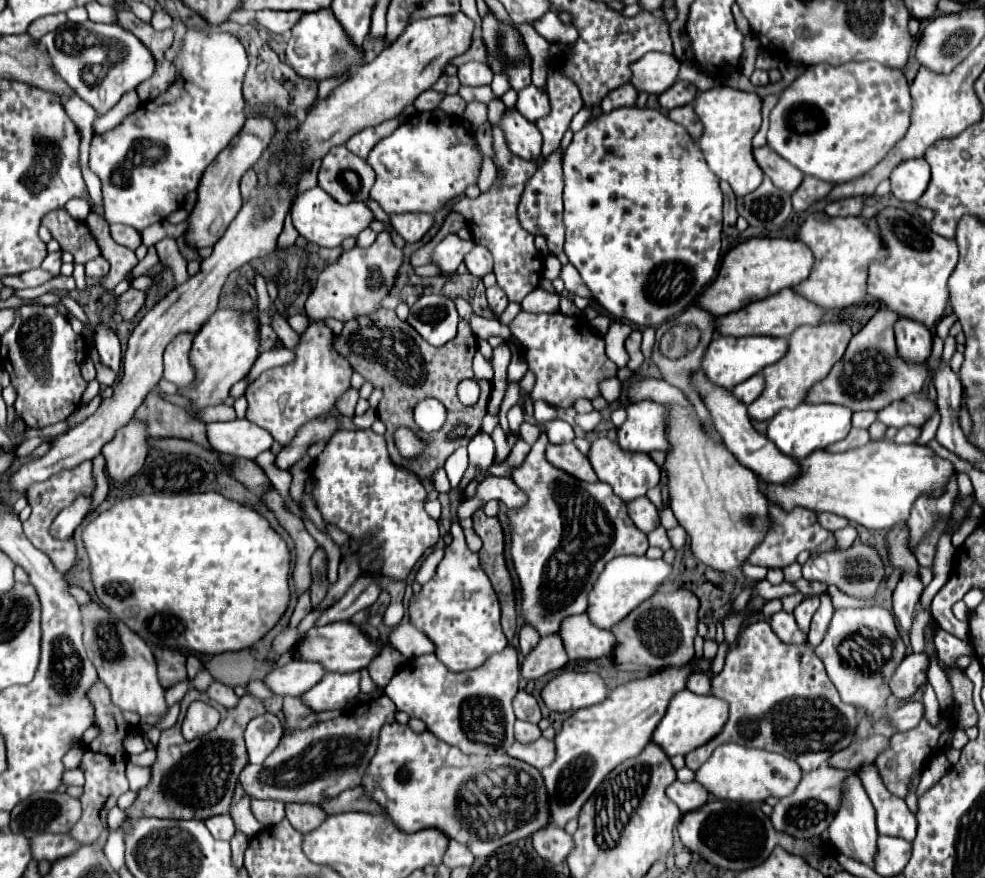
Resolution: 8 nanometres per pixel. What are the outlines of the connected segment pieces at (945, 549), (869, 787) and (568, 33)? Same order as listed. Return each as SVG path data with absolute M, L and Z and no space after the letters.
M946 535L946 537L942 537L940 543L938 543L938 553L936 553L936 559L934 559L934 567L936 567L936 569L932 569L932 571L934 571L934 579L932 579L932 583L924 589L924 595L922 595L922 599L920 599L920 607L922 607L922 609L928 609L928 607L930 607L932 597L934 597L934 595L944 587L944 583L948 581L948 577L950 577L950 573L952 573L952 569L954 569L954 557L956 557L956 549L952 547L952 541L950 541L948 535Z
M876 765L860 767L860 781L876 809L876 825L880 835L902 837L906 841L914 841L916 837L916 817L904 803L904 799L886 791Z
M554 11L546 13L542 19L532 23L532 27L550 43L574 43L578 35L578 31L572 25L560 23Z

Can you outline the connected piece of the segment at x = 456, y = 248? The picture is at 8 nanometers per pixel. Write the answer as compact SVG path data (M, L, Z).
M448 235L436 249L434 249L434 263L442 269L442 273L456 273L458 265L464 261L464 255L474 247L472 239L464 241L458 235Z

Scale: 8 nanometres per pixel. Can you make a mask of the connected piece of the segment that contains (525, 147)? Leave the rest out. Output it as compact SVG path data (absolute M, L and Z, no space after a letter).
M514 111L514 113L502 115L500 127L506 133L508 147L512 149L514 155L520 155L522 159L534 161L536 165L540 165L544 161L540 155L542 135L534 123L530 123L518 111Z

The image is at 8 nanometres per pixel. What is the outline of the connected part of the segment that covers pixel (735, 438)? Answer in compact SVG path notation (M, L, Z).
M696 371L696 381L698 381L696 391L700 391L700 399L704 399L704 405L708 407L714 427L724 439L724 445L728 447L728 451L732 451L736 455L736 459L744 467L754 471L762 483L784 485L784 483L790 483L800 473L800 467L792 457L782 455L778 451L778 447L772 445L770 439L766 439L764 435L754 431L750 417L746 413L746 405L740 403L736 397L732 397L732 391L724 391L722 387L712 387L712 383L708 383L708 379L704 379L702 371Z

